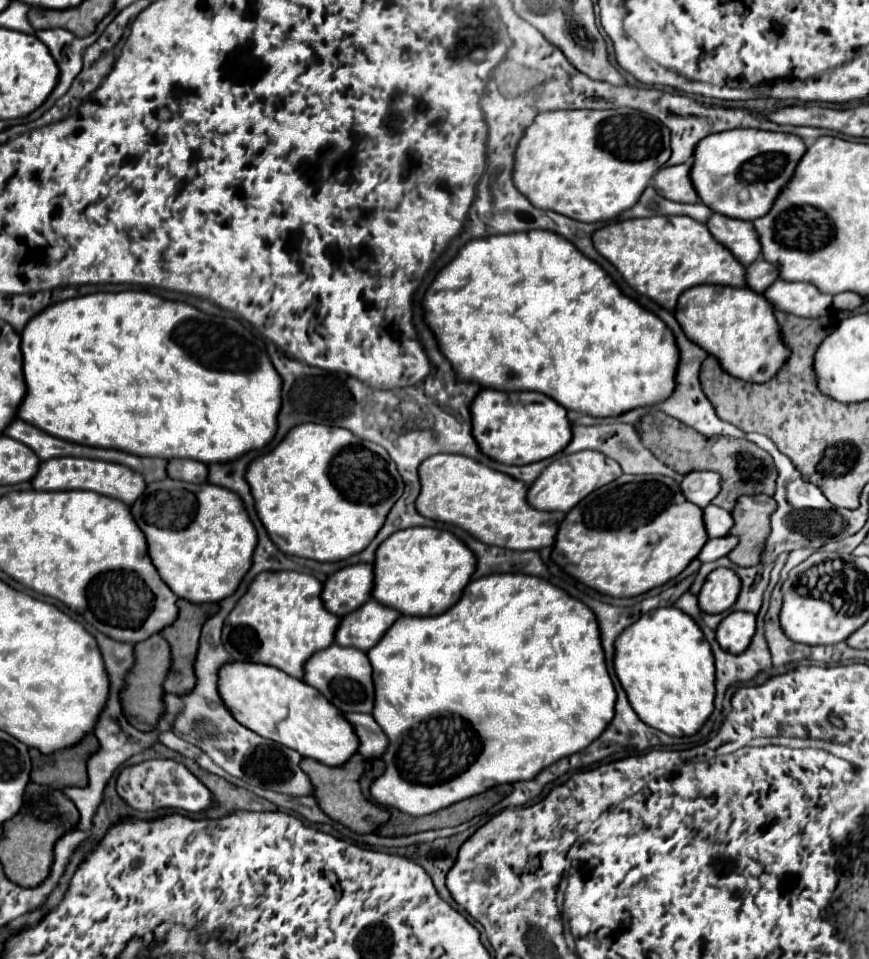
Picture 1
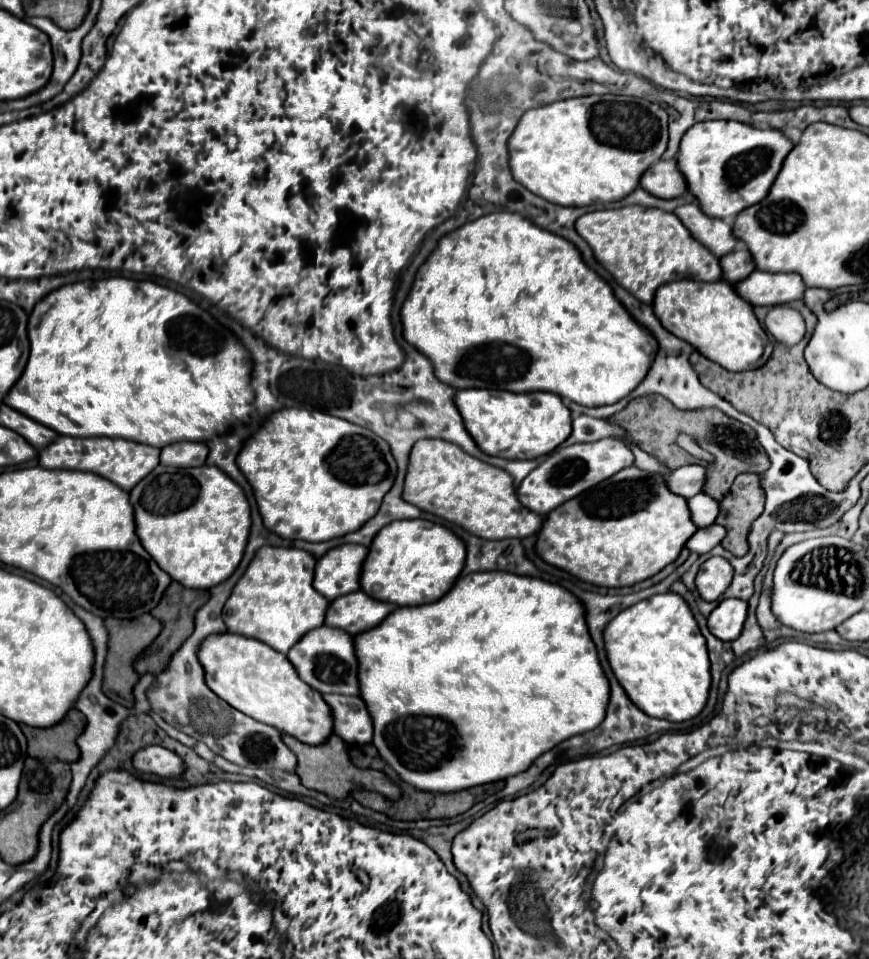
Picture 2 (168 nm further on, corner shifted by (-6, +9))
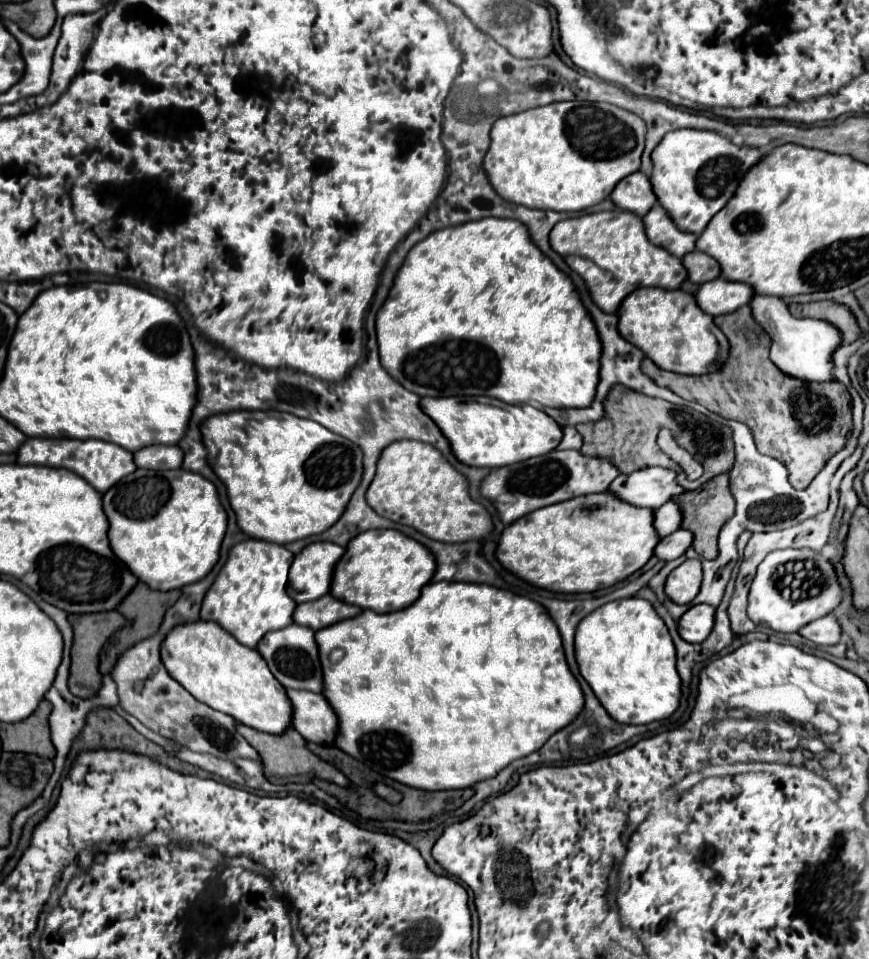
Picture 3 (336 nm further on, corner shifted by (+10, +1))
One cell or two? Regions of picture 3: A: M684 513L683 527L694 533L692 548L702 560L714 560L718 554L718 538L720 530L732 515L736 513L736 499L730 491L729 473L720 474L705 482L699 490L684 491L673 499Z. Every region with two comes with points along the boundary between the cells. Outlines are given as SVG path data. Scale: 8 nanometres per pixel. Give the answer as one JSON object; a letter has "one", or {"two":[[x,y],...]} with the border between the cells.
{"A":"one"}

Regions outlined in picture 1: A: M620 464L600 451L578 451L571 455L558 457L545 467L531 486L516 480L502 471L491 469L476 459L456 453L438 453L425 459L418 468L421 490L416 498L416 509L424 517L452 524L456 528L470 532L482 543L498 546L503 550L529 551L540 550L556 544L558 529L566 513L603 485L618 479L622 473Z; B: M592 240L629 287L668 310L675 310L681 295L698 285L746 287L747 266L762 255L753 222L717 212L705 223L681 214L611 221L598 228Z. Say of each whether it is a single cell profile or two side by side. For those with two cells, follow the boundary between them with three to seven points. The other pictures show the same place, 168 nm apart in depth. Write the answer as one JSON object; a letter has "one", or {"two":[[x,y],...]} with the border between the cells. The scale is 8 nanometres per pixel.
{"A":{"two":[[529,486],[526,498],[535,508],[565,513]]},"B":{"two":[[705,223],[709,232],[741,262],[747,265]]}}

